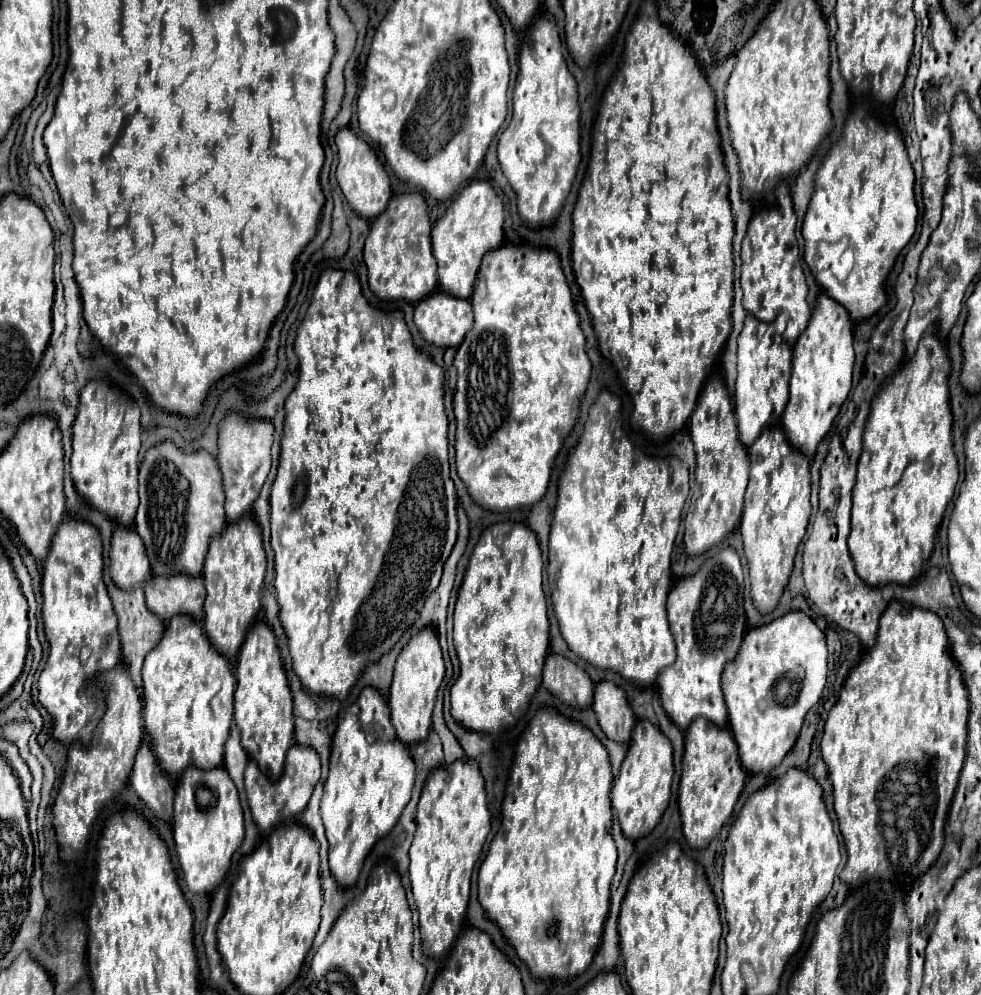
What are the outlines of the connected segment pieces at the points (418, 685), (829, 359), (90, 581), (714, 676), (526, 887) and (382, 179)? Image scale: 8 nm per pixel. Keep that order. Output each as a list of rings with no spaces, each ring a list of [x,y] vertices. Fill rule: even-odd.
[[[425,625],[401,649],[397,663],[395,663],[395,675],[393,675],[391,693],[389,693],[391,723],[397,731],[397,737],[403,743],[421,741],[429,733],[431,713],[433,713],[437,691],[443,683],[443,677],[445,677],[445,665],[443,665],[443,655],[441,655],[441,647],[437,641],[437,633],[433,631],[431,625]]]
[[[825,293],[819,295],[807,329],[793,343],[793,373],[789,381],[789,401],[783,411],[783,431],[793,447],[801,447],[813,457],[819,441],[831,429],[843,401],[851,391],[853,371],[853,323],[849,313]]]
[[[65,517],[61,521],[43,561],[41,595],[49,659],[39,677],[39,701],[53,715],[55,739],[89,745],[93,729],[105,713],[105,705],[99,695],[87,689],[87,679],[97,671],[107,671],[121,663],[117,617],[113,615],[113,605],[103,583],[103,543],[95,525],[81,523],[77,517]],[[83,647],[91,651],[91,667],[83,667],[79,661]]]
[[[733,547],[721,549],[717,555],[709,557],[695,575],[679,579],[669,591],[667,597],[667,619],[677,643],[677,659],[673,665],[661,669],[657,677],[657,687],[661,695],[663,709],[667,715],[673,719],[679,729],[687,729],[689,723],[697,717],[705,717],[711,723],[725,727],[727,725],[727,707],[723,701],[723,691],[721,691],[721,671],[725,663],[729,663],[741,645],[743,633],[747,629],[747,617],[743,609],[743,571],[739,557]]]
[[[539,707],[535,717],[531,719],[531,723],[527,725],[527,729],[523,731],[523,735],[517,741],[515,757],[513,757],[511,771],[509,771],[509,781],[505,787],[505,799],[501,803],[501,827],[489,845],[485,861],[479,867],[479,881],[477,881],[481,907],[487,911],[487,915],[493,921],[497,921],[497,925],[503,929],[509,943],[515,947],[519,959],[529,967],[531,975],[537,979],[545,979],[545,977],[567,979],[567,977],[575,977],[575,975],[583,973],[589,967],[589,963],[597,951],[597,945],[601,941],[605,915],[609,913],[611,879],[615,875],[615,863],[617,863],[617,849],[615,849],[615,841],[611,835],[611,821],[613,821],[611,783],[613,783],[613,775],[611,775],[609,753],[601,745],[601,741],[593,735],[593,731],[577,721],[567,719],[565,715],[561,715],[559,711],[555,711],[551,707]]]
[[[343,127],[343,129],[337,131],[335,145],[339,149],[337,183],[339,183],[339,187],[341,187],[347,203],[351,205],[351,209],[357,215],[375,219],[377,215],[381,215],[381,211],[385,211],[387,201],[393,195],[390,180],[387,177],[387,173],[385,173],[385,169],[383,169],[383,165],[379,163],[375,151],[363,139],[359,139],[349,127]]]

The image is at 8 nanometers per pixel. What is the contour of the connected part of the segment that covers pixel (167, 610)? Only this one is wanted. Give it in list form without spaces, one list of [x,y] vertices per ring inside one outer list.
[[[153,575],[145,581],[145,603],[149,611],[169,621],[177,613],[187,613],[197,617],[203,609],[205,585],[203,577],[193,575]]]

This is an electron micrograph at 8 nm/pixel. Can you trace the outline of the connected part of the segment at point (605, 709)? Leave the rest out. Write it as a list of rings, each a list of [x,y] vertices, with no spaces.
[[[599,681],[595,685],[593,709],[601,729],[609,739],[629,743],[635,725],[635,715],[621,687],[611,681]]]

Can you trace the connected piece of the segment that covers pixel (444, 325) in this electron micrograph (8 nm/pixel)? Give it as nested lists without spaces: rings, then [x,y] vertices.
[[[435,291],[415,305],[415,325],[427,343],[459,347],[473,325],[473,313],[467,299]]]

